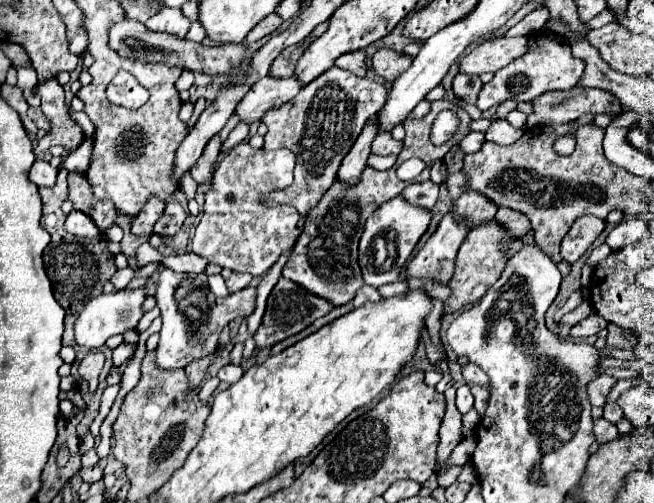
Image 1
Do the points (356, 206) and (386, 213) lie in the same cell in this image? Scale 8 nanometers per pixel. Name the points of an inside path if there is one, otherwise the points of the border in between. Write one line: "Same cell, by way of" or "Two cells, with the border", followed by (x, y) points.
Two cells, with the border (364, 283), (358, 263), (358, 245), (365, 222), (381, 204), (391, 200), (391, 198), (395, 198), (395, 196), (401, 195)

